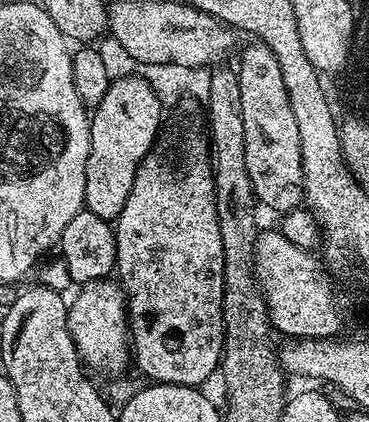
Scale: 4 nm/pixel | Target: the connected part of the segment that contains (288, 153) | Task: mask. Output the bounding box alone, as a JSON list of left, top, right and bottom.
[240,43,304,213]

